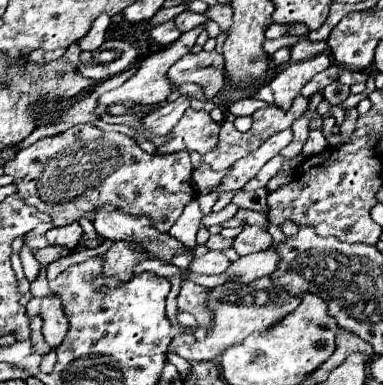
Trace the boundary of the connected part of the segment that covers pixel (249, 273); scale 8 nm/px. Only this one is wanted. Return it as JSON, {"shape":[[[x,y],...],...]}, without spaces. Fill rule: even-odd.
{"shape":[[[266,250],[266,252],[256,252],[256,254],[248,254],[248,256],[240,256],[236,262],[230,264],[230,268],[226,268],[226,276],[234,278],[234,282],[242,282],[248,284],[256,278],[262,276],[270,276],[276,268],[278,262],[278,254],[274,250]]]}

